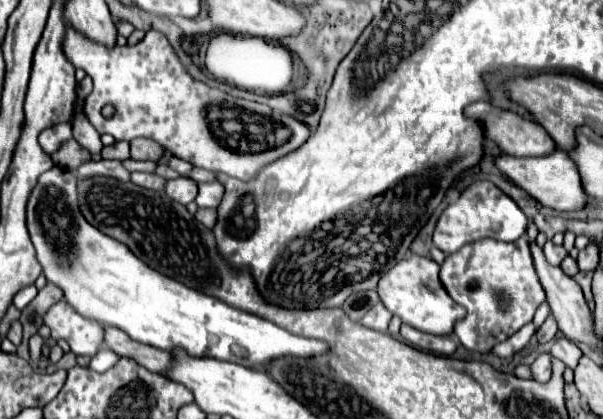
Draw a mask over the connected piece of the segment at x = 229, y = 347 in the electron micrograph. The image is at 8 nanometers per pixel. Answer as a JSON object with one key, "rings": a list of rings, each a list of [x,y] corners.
{"rings":[[[54,166],[52,170],[40,176],[38,186],[34,188],[28,200],[28,232],[30,232],[32,244],[36,248],[36,258],[42,266],[46,280],[52,284],[58,284],[58,288],[64,290],[66,302],[76,312],[82,312],[82,316],[90,316],[92,320],[102,320],[102,324],[106,326],[110,324],[110,326],[124,330],[136,342],[142,342],[142,344],[148,344],[160,350],[168,350],[168,352],[174,352],[180,348],[188,356],[194,356],[194,358],[210,356],[222,362],[242,364],[246,368],[252,368],[254,364],[268,366],[272,364],[272,360],[286,358],[286,356],[314,358],[314,356],[322,356],[330,352],[330,346],[324,340],[314,340],[314,338],[292,334],[276,326],[270,320],[232,308],[214,296],[188,288],[152,270],[150,266],[146,266],[122,242],[98,232],[94,226],[86,222],[86,218],[80,214],[80,208],[78,208],[76,176],[64,168]]]}

